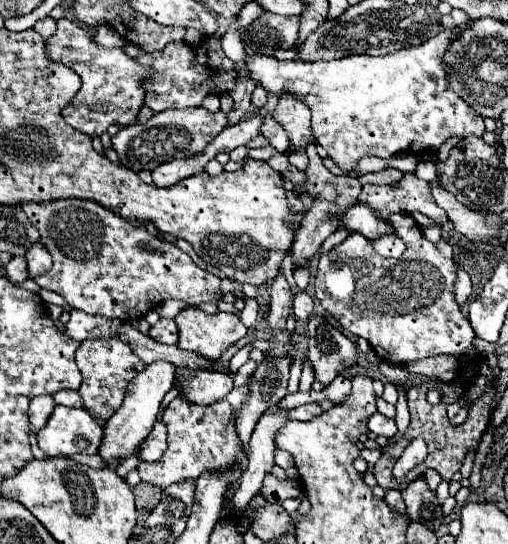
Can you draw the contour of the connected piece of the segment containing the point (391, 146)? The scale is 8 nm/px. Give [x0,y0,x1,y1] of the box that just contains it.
[246,28,484,174]

